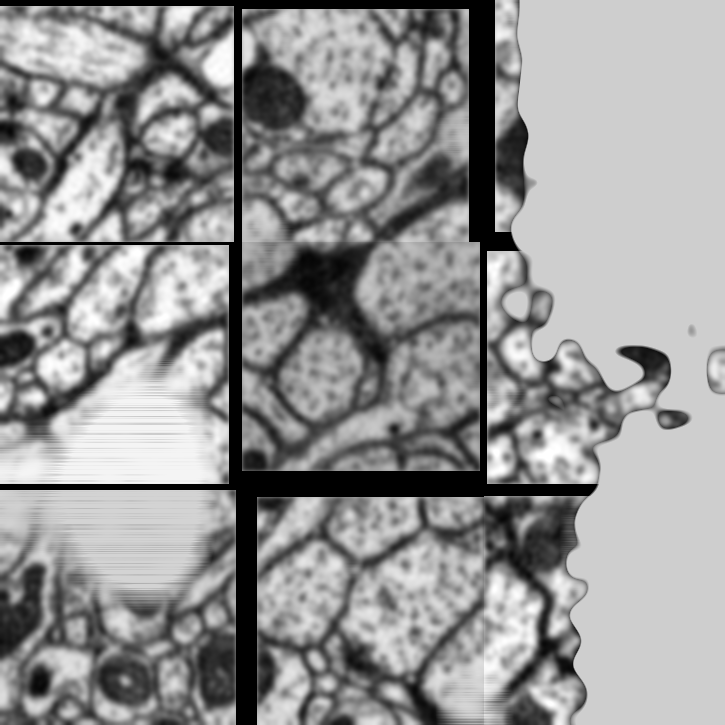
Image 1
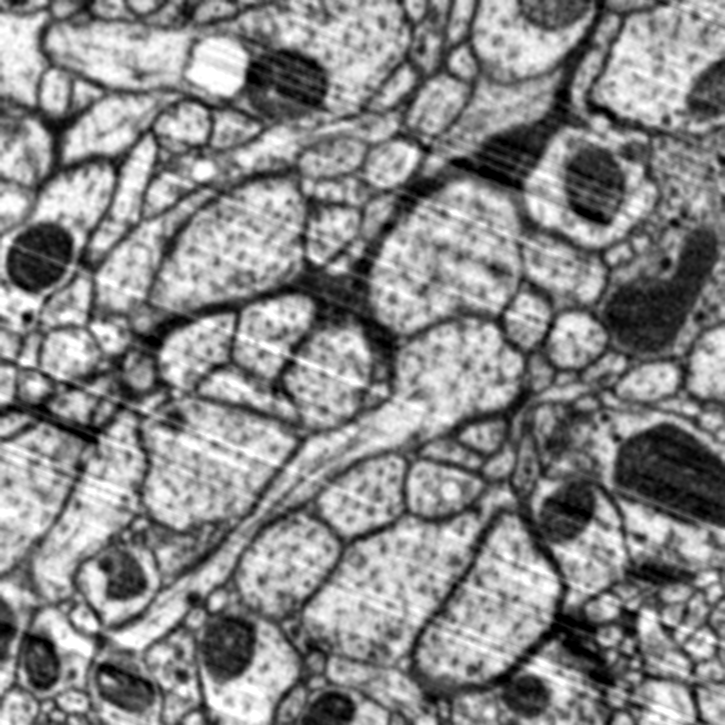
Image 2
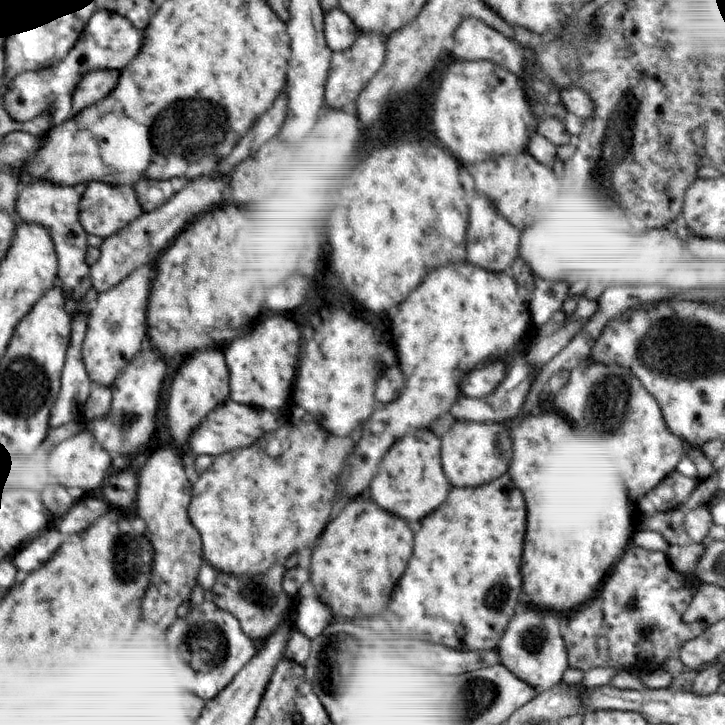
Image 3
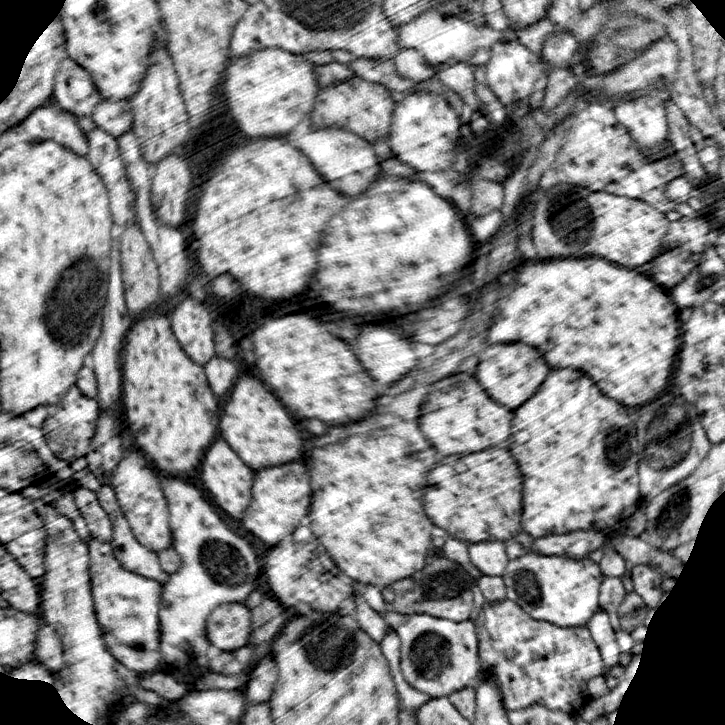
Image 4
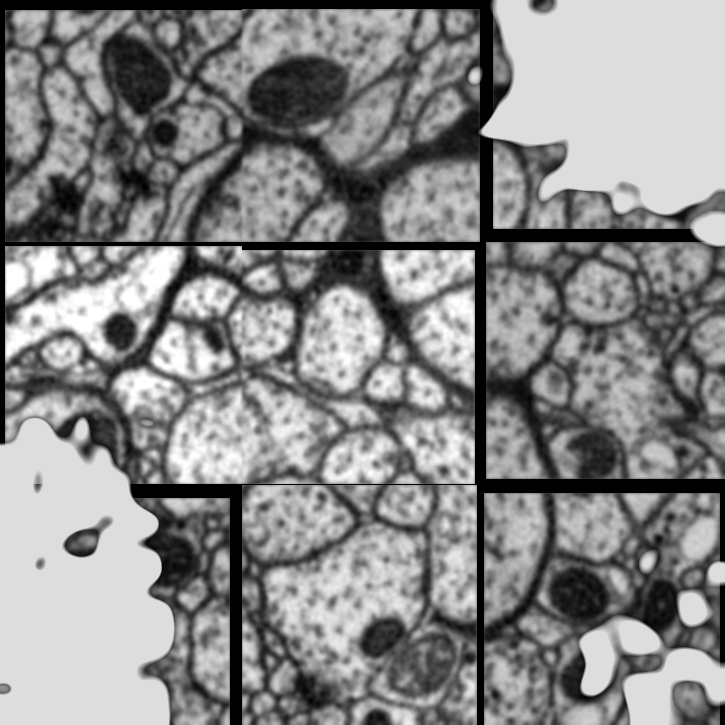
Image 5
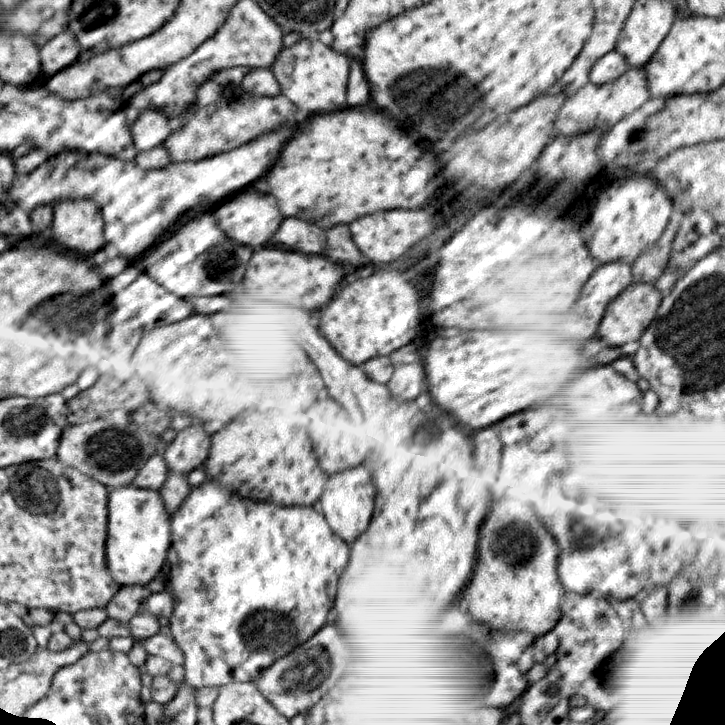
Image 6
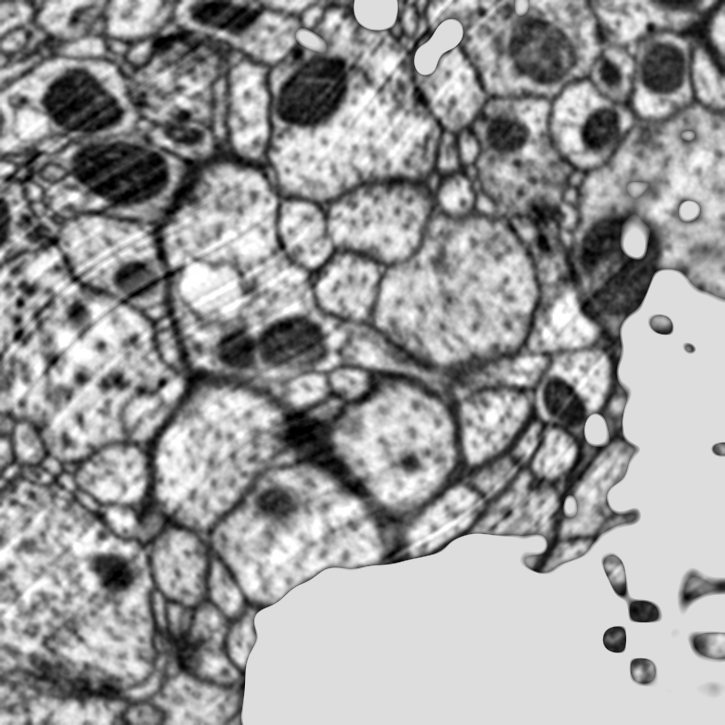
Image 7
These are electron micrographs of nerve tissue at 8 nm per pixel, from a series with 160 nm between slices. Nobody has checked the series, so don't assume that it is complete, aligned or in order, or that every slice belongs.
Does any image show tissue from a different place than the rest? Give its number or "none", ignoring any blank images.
none

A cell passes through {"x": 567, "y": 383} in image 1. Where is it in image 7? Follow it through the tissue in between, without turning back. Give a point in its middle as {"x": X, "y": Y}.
{"x": 121, "y": 474}

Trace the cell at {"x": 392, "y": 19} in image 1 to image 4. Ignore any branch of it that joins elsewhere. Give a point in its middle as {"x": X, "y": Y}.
{"x": 48, "y": 121}

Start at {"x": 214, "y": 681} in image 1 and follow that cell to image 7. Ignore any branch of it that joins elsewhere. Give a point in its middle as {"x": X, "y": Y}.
{"x": 450, "y": 88}

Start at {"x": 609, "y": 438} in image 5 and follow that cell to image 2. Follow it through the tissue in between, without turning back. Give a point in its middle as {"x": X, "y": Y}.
{"x": 573, "y": 518}

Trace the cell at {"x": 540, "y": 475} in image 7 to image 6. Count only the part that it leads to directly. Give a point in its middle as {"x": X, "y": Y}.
{"x": 252, "y": 220}

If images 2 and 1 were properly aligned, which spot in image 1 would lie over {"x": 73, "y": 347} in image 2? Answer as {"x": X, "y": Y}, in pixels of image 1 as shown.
{"x": 60, "y": 350}

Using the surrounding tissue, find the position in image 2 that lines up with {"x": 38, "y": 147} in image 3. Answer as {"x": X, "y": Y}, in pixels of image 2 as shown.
{"x": 140, "y": 43}

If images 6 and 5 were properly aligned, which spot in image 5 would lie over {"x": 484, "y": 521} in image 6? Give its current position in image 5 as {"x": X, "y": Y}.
{"x": 553, "y": 446}

